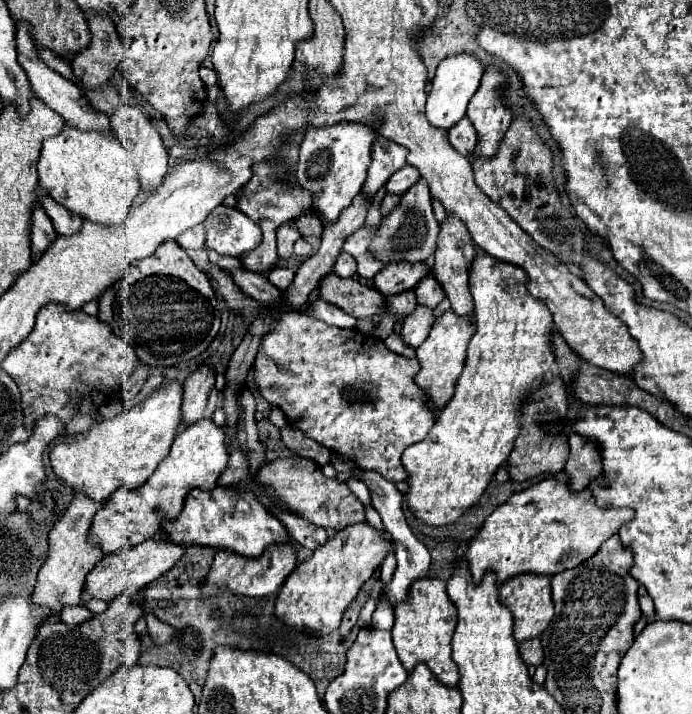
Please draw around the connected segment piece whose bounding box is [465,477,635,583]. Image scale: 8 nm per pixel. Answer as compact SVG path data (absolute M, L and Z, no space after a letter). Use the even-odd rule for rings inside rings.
M545 477L511 495L485 519L483 527L469 541L465 559L473 573L473 581L481 581L485 571L495 571L497 583L517 573L543 573L551 577L593 557L603 541L615 535L631 517L635 517L633 509L597 507L591 487L573 491L567 479Z

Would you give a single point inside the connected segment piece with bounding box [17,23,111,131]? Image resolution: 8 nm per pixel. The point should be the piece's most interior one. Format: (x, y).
(66, 98)

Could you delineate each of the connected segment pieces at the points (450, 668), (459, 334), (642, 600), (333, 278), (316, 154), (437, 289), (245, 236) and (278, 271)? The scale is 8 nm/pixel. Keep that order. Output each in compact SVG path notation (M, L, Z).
M435 577L415 579L409 591L409 599L403 603L395 603L395 625L391 629L393 645L397 649L403 667L411 671L417 663L423 661L441 683L457 687L459 673L457 665L451 659L451 637L455 625L457 625L457 609L445 593L445 581Z
M447 309L435 319L435 325L429 337L417 347L417 359L421 363L421 371L415 375L415 383L427 391L429 401L435 409L443 409L443 405L451 399L455 391L455 383L463 371L465 351L467 351L467 343L471 335L475 335L473 317L461 319L453 309Z
M641 585L639 587L639 607L641 607L641 611L643 611L643 615L647 615L649 617L649 621L653 621L653 599L647 595L647 591L645 591L645 587Z
M327 273L327 277L319 281L319 297L357 319L369 317L379 321L379 315L385 311L385 299L379 291L369 289L357 279L343 279L335 273Z
M339 123L329 127L307 127L301 143L301 159L297 161L297 183L313 193L315 209L325 223L331 223L361 191L371 163L371 147L377 131L365 123Z
M427 275L425 279L421 279L415 287L415 293L417 293L417 303L425 307L437 307L445 299L445 291L433 275Z
M219 205L205 221L207 227L207 247L215 249L219 255L241 257L259 247L263 241L261 227L243 215L239 209Z
M275 267L269 271L267 279L277 287L277 289L287 289L287 285L291 283L295 271L293 269L287 269L287 267Z

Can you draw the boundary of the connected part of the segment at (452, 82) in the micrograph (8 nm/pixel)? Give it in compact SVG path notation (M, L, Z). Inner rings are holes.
M459 51L451 57L445 57L443 63L439 63L435 79L431 83L431 93L427 97L427 119L435 127L445 127L451 129L461 117L465 117L467 103L473 97L473 93L479 89L481 77L483 77L483 63L465 51Z

